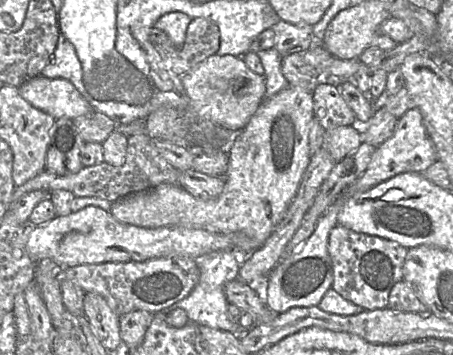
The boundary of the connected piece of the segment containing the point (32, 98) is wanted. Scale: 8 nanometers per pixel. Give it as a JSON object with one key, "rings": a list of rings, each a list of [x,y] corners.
{"rings":[[[38,75],[18,89],[26,101],[55,119],[75,119],[93,109],[75,86],[66,79],[50,79]]]}

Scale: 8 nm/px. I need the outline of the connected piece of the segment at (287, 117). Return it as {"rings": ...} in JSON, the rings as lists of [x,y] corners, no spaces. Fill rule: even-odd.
{"rings":[[[288,85],[274,96],[265,98],[245,127],[233,136],[231,144],[225,149],[229,164],[224,188],[218,197],[203,200],[191,195],[180,185],[161,184],[116,200],[110,212],[120,222],[144,228],[180,226],[225,234],[244,234],[260,247],[283,220],[310,162],[309,132],[313,118],[313,91]]]}

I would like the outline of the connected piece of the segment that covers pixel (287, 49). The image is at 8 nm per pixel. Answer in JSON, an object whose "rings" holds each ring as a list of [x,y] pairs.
{"rings":[[[280,20],[275,24],[271,29],[275,34],[274,47],[281,57],[286,55],[296,53],[296,52],[305,52],[310,49],[316,43],[321,43],[315,41],[315,35],[313,32],[313,25],[309,24],[292,24],[284,20]]]}

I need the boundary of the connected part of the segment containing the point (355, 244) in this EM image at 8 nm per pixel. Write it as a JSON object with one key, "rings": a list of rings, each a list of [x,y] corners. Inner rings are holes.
{"rings":[[[335,226],[329,235],[328,252],[333,267],[331,289],[365,311],[384,309],[394,284],[403,279],[403,265],[408,248],[399,243]]]}

